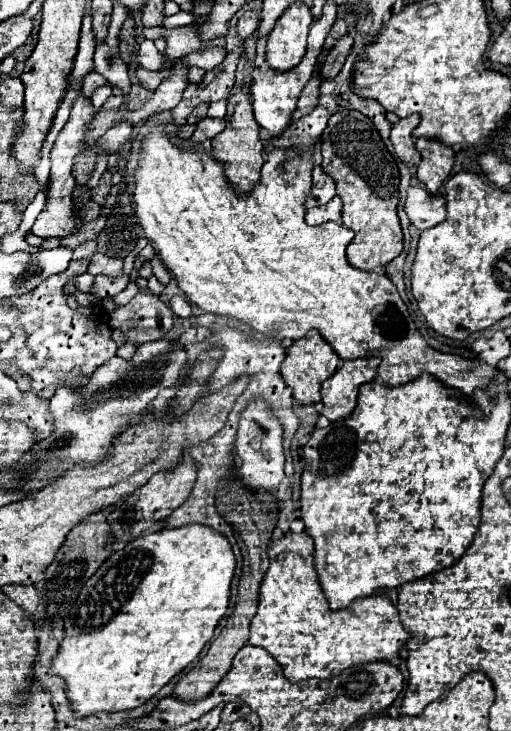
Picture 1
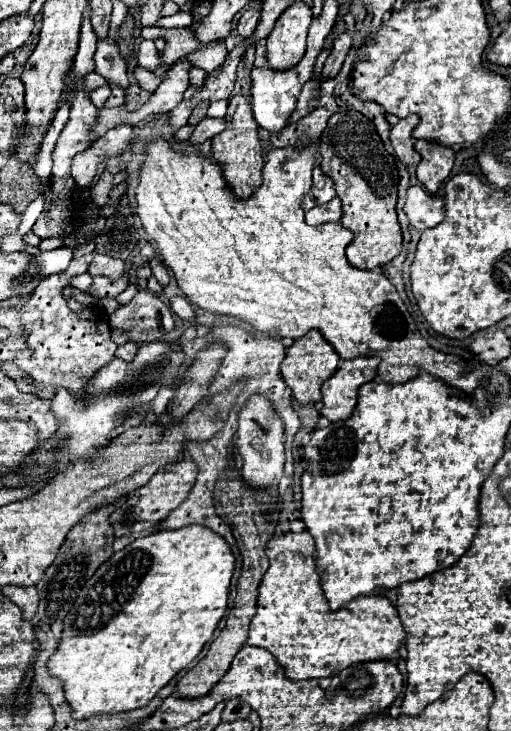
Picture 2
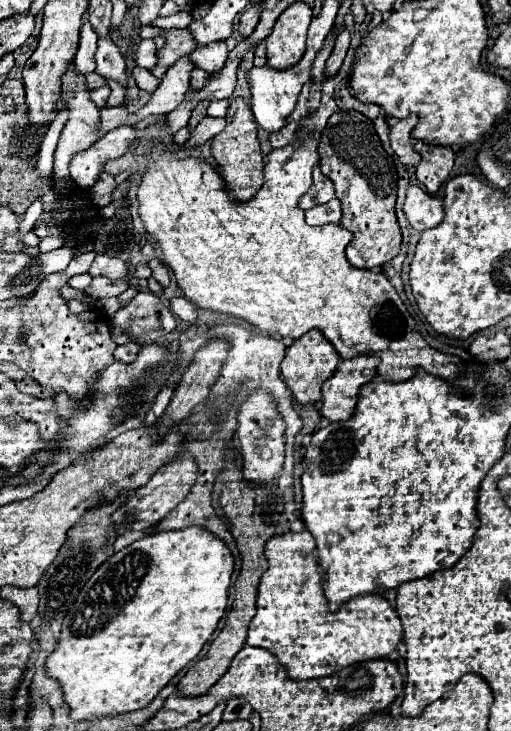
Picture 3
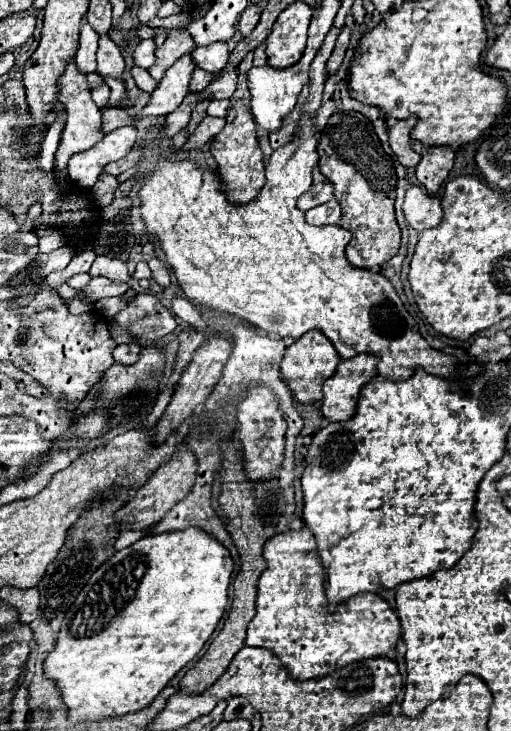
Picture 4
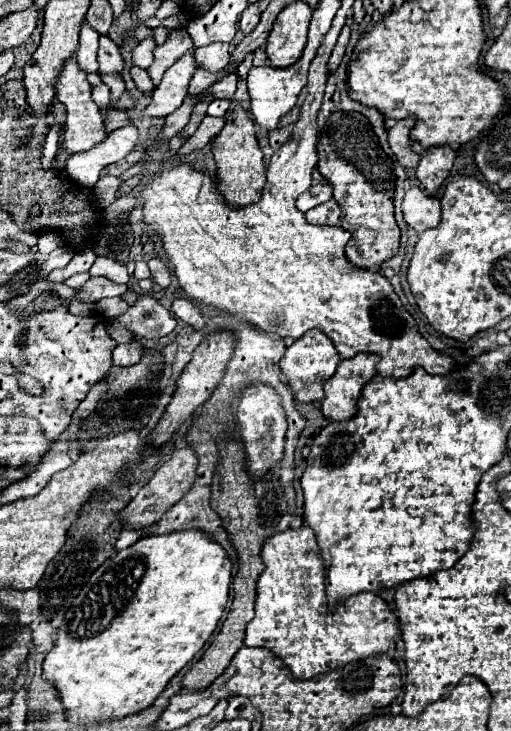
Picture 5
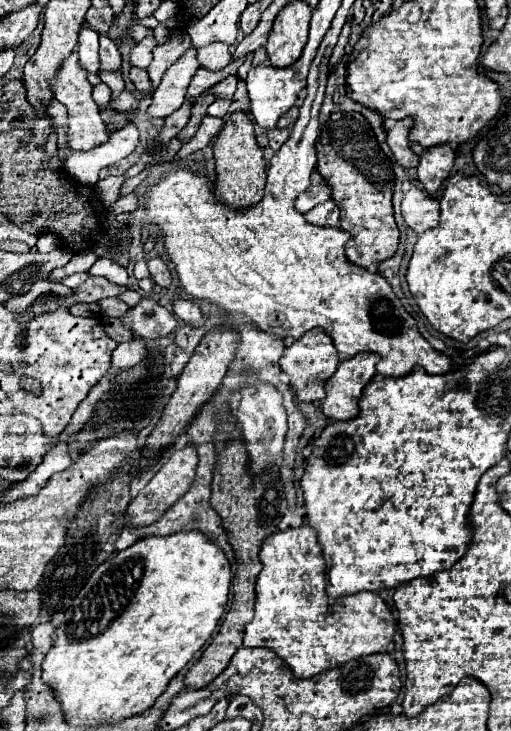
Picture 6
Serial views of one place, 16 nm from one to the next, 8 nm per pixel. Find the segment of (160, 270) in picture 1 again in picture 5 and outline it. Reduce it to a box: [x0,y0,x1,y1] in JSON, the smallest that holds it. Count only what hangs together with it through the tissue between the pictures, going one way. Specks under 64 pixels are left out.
[148,258,170,288]

